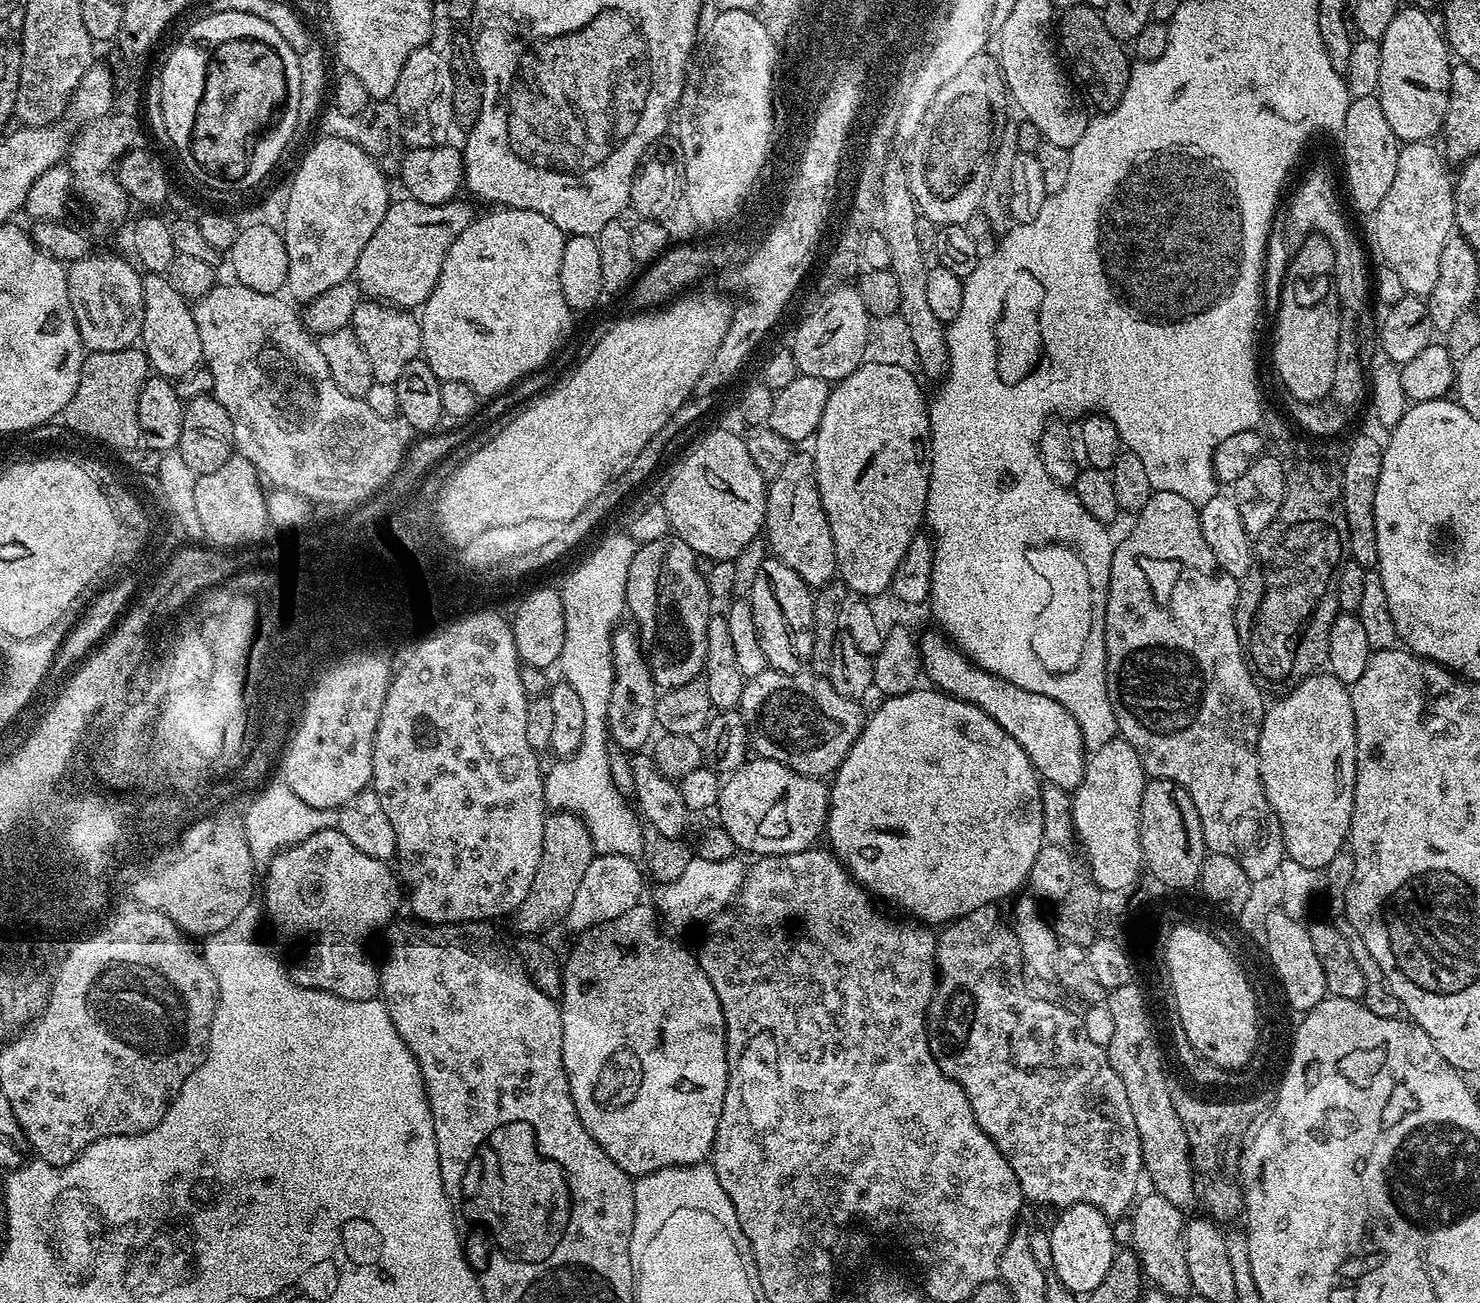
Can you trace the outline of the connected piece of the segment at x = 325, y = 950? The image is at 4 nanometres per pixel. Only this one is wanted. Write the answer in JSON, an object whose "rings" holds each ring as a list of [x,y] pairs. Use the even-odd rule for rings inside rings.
{"rings":[[[339,827],[323,828],[321,832],[310,834],[310,838],[306,838],[302,842],[292,844],[289,848],[281,848],[280,851],[276,853],[276,857],[266,865],[265,872],[268,873],[264,876],[264,908],[268,911],[268,916],[272,919],[273,926],[276,928],[284,928],[284,944],[292,951],[290,971],[292,977],[302,986],[317,988],[318,990],[329,992],[338,998],[346,998],[347,1000],[377,999],[380,991],[380,969],[377,961],[372,961],[372,952],[368,949],[368,943],[371,942],[372,935],[374,935],[380,927],[381,931],[381,929],[397,915],[397,913],[395,914],[397,877],[394,875],[394,872],[394,877],[392,877],[392,872],[388,867],[389,865],[385,863],[385,861],[379,860],[378,858],[370,858],[370,854],[362,854],[362,850],[358,850],[358,846],[354,846],[354,842],[350,842],[350,838],[346,838],[346,834],[342,834]]]}

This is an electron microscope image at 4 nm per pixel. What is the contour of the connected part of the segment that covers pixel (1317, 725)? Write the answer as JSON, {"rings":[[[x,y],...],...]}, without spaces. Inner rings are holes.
{"rings":[[[1313,674],[1303,677],[1299,682],[1291,685],[1292,689],[1281,700],[1276,700],[1267,705],[1264,713],[1264,721],[1260,723],[1260,737],[1256,753],[1260,763],[1260,777],[1266,798],[1282,826],[1282,838],[1284,839],[1284,851],[1287,859],[1294,862],[1302,862],[1302,866],[1327,869],[1330,858],[1338,854],[1338,850],[1345,847],[1352,831],[1352,811],[1354,810],[1354,786],[1356,785],[1356,723],[1354,722],[1354,706],[1352,705],[1352,693],[1349,685],[1343,684],[1339,678],[1331,674]]]}

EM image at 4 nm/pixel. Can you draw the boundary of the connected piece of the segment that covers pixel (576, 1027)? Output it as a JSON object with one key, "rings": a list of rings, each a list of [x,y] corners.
{"rings":[[[641,902],[626,910],[618,922],[609,923],[599,930],[592,930],[588,936],[572,952],[572,957],[563,965],[563,991],[559,1001],[562,1014],[562,1062],[566,1070],[566,1078],[570,1082],[570,1094],[574,1098],[574,1106],[578,1110],[578,1118],[582,1118],[582,1126],[610,1154],[610,1158],[628,1176],[639,1178],[657,1172],[663,1168],[698,1164],[709,1159],[714,1134],[718,1134],[718,1118],[722,1118],[722,1106],[726,1098],[728,1085],[728,1055],[726,1054],[726,1038],[724,1037],[724,1015],[718,1002],[718,994],[714,994],[714,986],[710,986],[710,978],[702,970],[699,959],[692,956],[676,940],[667,936],[667,931],[659,932],[655,920],[658,920],[653,905]]]}

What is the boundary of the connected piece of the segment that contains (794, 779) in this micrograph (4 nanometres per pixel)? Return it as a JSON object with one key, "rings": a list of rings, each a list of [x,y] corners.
{"rings":[[[749,759],[720,785],[719,827],[734,838],[737,849],[761,856],[798,854],[813,847],[828,826],[829,785],[815,776],[803,776],[782,762]]]}

